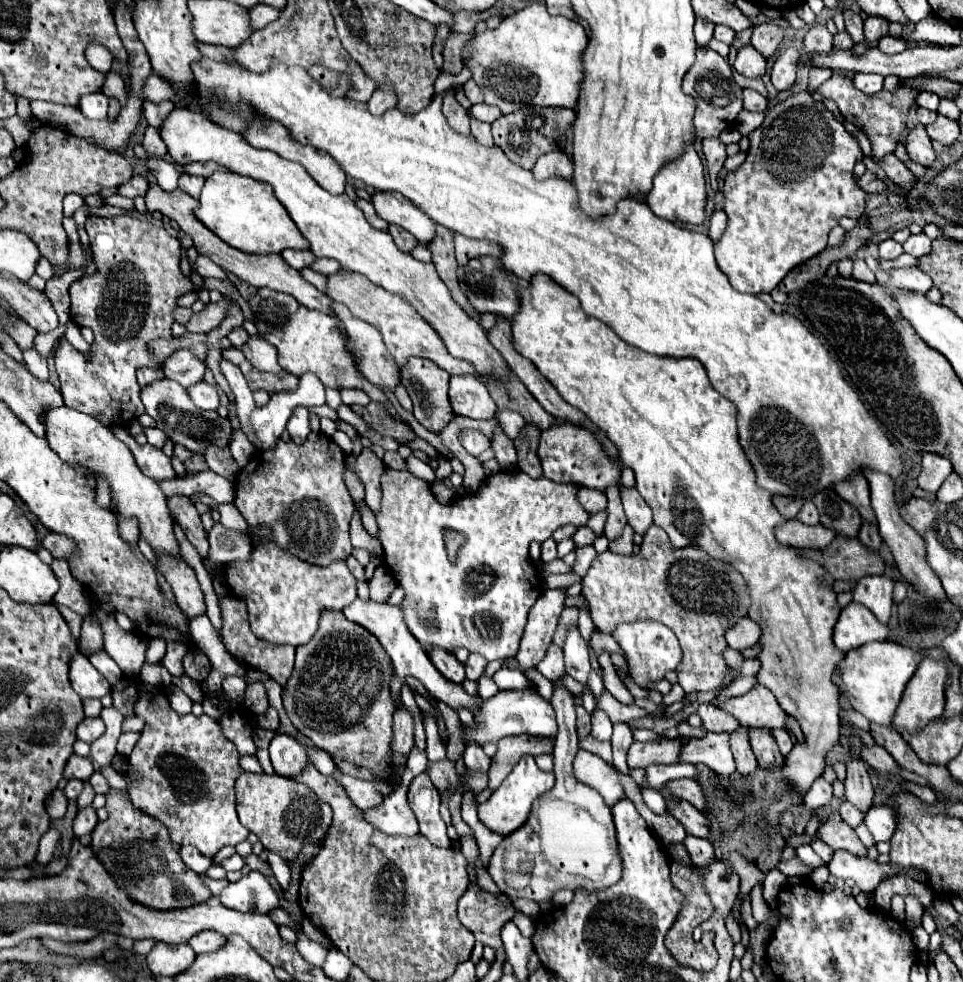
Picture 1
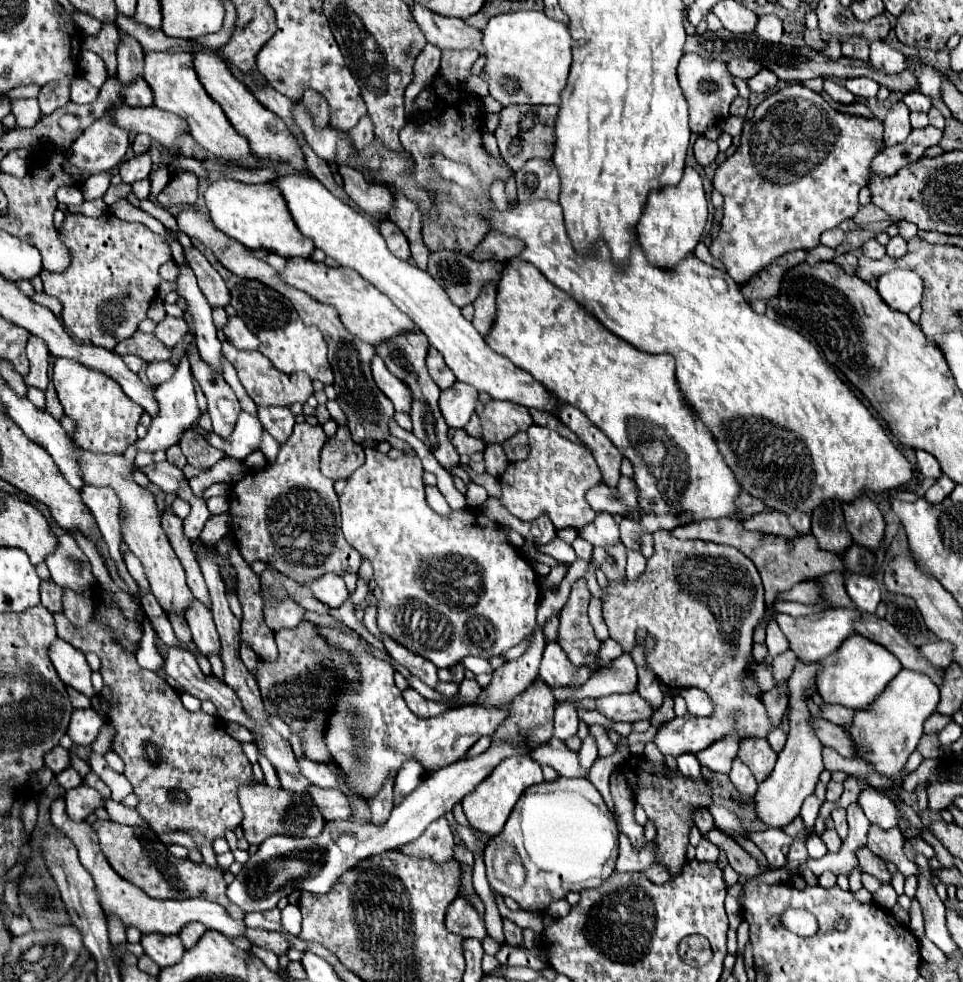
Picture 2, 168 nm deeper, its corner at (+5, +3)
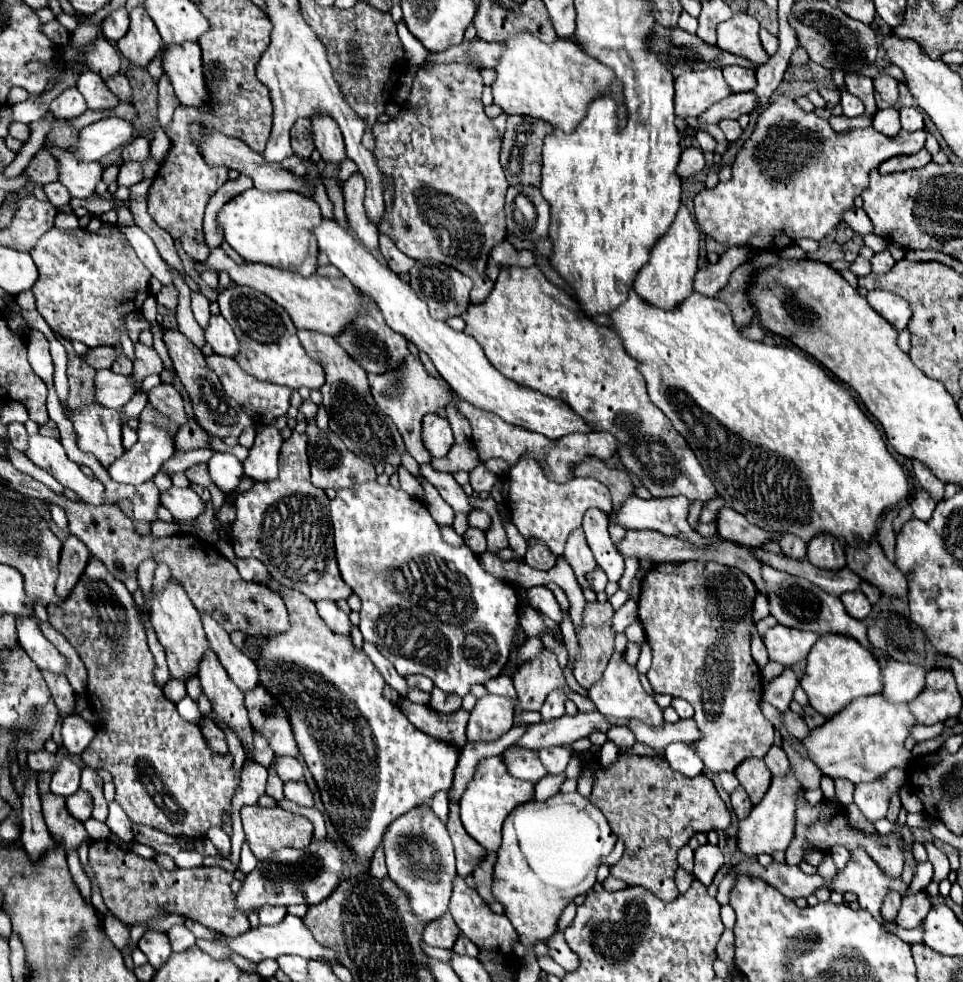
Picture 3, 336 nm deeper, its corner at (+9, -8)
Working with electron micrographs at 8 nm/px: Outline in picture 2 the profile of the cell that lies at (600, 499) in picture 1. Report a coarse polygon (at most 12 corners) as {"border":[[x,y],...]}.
{"border":[[623,477],[621,489],[597,485],[587,493],[593,511],[639,513],[639,491]]}

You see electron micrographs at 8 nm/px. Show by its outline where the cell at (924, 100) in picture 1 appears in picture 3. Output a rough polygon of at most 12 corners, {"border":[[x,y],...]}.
{"border":[[901,108],[903,130],[925,128],[917,108]]}

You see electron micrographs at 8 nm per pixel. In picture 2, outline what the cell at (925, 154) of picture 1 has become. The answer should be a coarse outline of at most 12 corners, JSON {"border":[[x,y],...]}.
{"border":[[893,103],[883,119],[887,147],[911,133],[907,105]]}

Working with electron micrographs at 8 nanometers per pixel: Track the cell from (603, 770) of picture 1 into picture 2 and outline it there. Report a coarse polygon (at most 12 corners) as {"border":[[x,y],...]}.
{"border":[[563,741],[537,745],[531,759],[563,777],[587,777]]}

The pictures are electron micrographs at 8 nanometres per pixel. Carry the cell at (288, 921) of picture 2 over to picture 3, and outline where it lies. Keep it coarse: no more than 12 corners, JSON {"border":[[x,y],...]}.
{"border":[[287,914],[279,924],[251,928],[225,940],[243,958],[335,952],[317,944],[303,920]]}

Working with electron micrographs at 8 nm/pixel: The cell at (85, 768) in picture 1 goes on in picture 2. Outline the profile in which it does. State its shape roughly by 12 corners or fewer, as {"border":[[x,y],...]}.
{"border":[[61,745],[45,753],[45,765],[57,775],[69,767]]}

